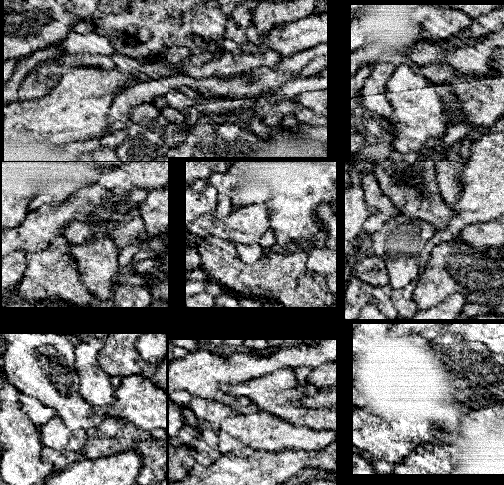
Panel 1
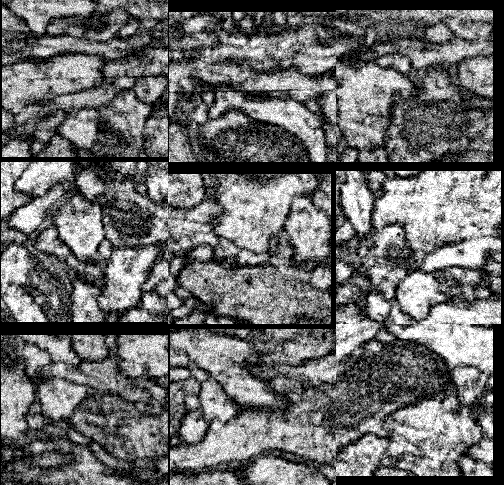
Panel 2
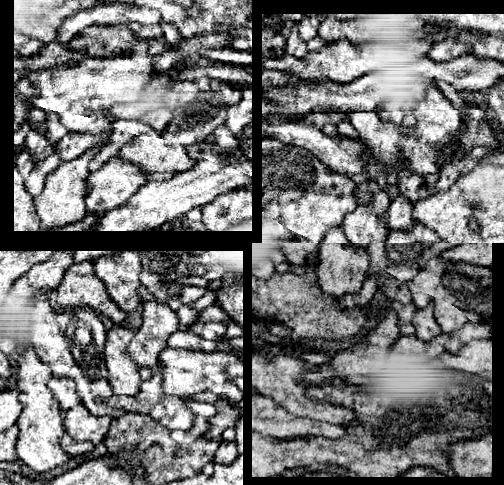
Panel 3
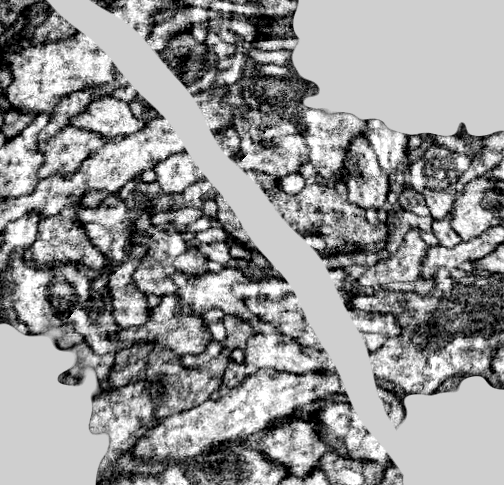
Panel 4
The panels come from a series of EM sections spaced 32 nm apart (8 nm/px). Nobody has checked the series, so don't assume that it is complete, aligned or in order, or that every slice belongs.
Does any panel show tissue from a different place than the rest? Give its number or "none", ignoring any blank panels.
none

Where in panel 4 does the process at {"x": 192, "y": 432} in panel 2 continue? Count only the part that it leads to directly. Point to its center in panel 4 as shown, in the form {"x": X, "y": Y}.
{"x": 234, "y": 374}

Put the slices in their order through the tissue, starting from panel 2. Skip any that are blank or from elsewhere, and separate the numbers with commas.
2, 3, 4, 1

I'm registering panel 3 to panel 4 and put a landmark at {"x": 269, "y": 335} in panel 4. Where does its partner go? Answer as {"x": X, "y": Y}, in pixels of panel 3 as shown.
{"x": 260, "y": 399}

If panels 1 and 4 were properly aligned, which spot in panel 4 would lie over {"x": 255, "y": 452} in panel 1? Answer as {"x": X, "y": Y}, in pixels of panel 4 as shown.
{"x": 281, "y": 374}

